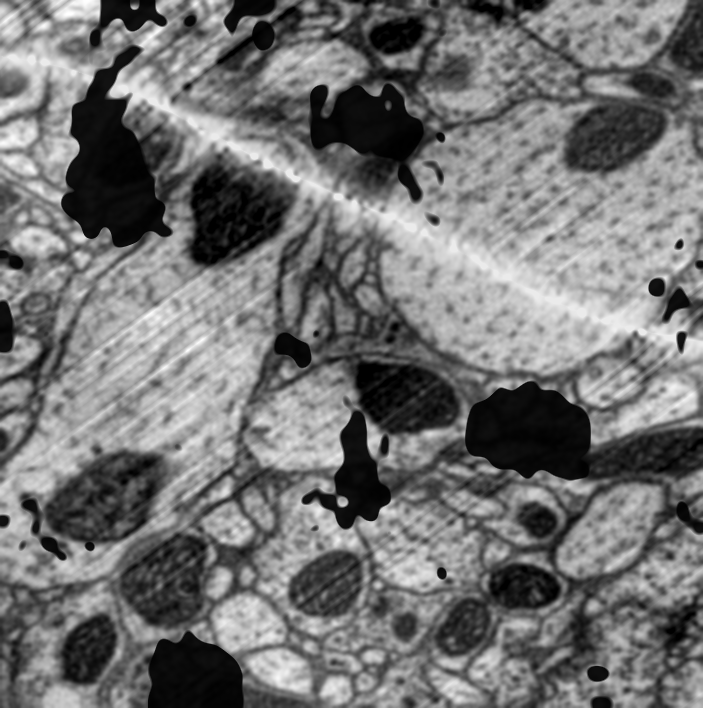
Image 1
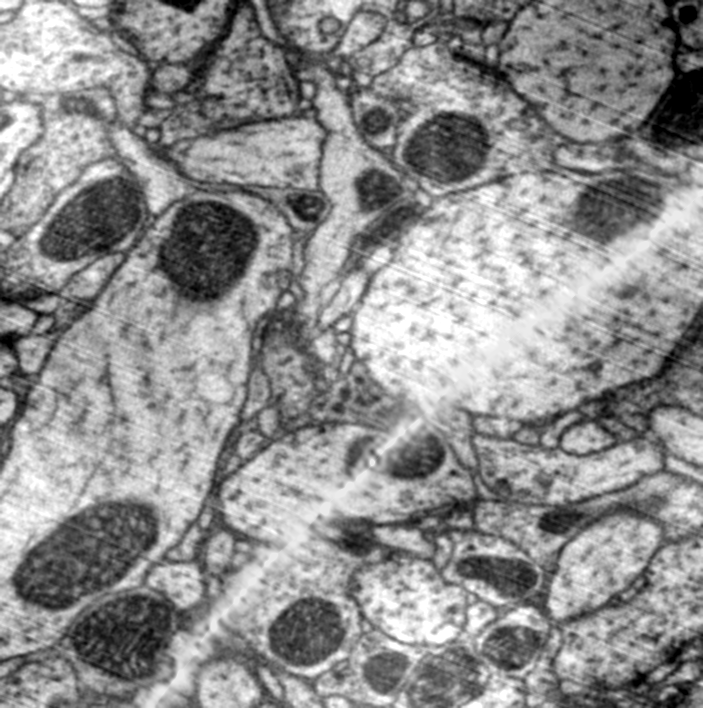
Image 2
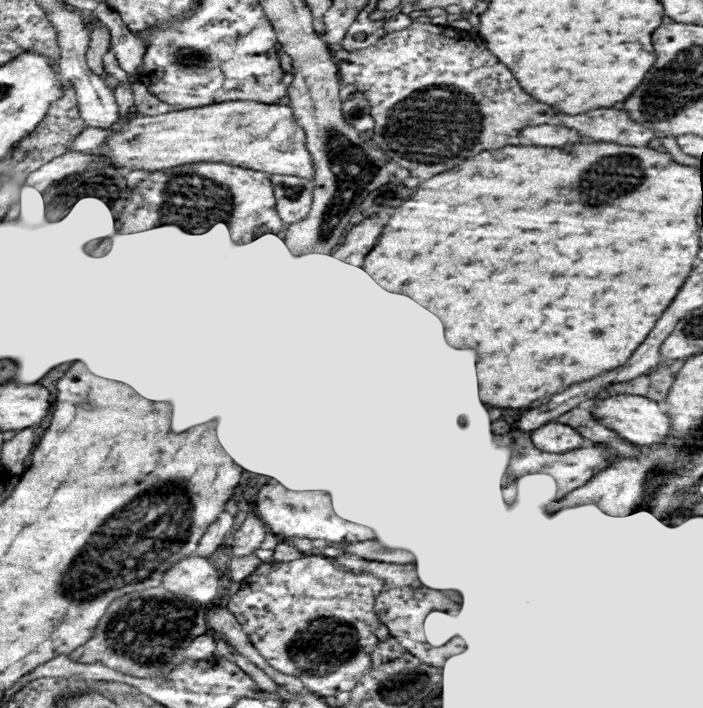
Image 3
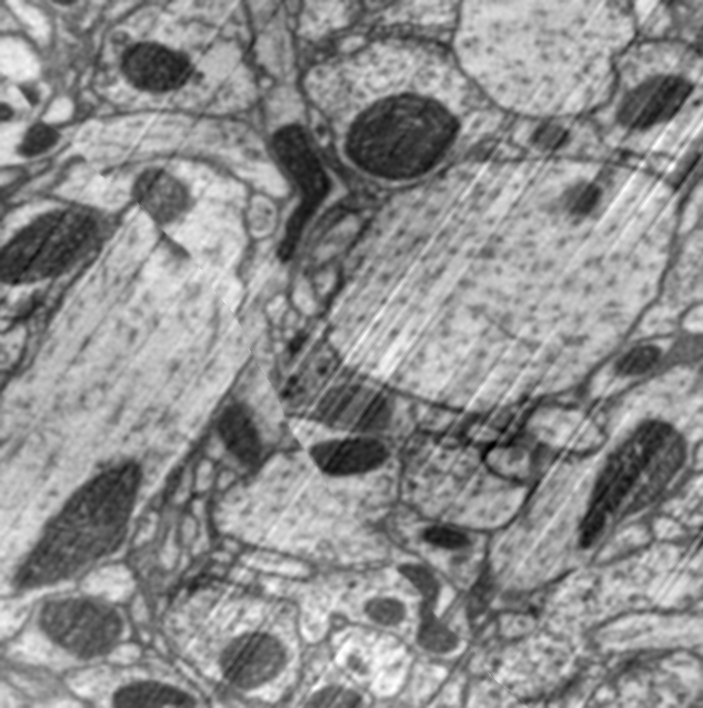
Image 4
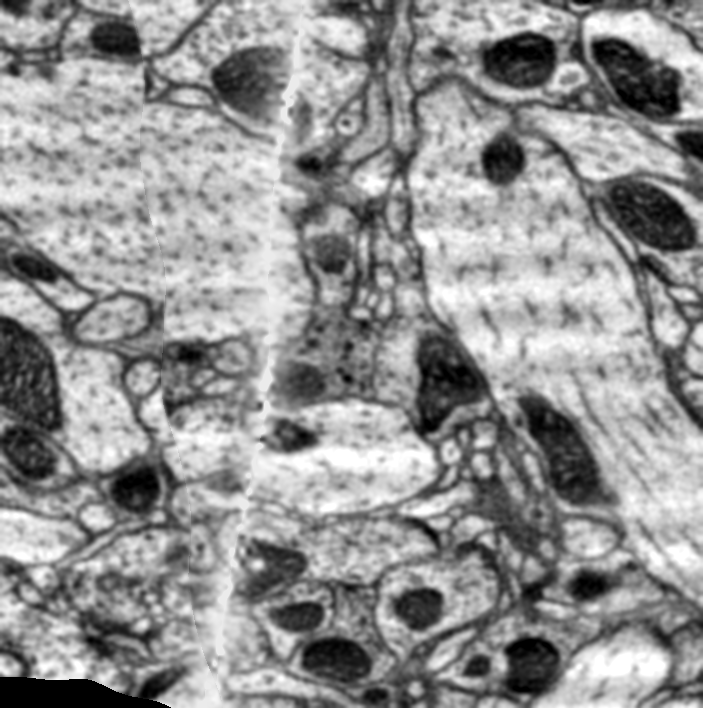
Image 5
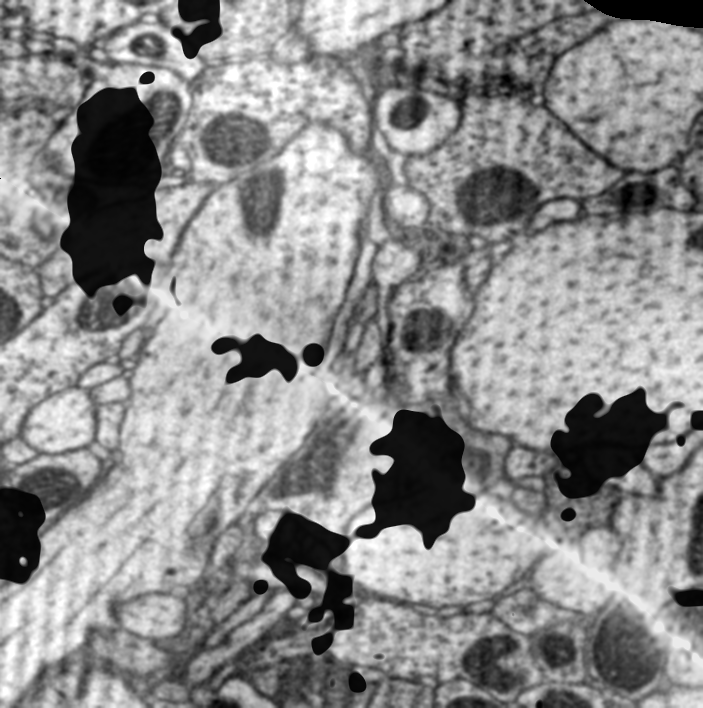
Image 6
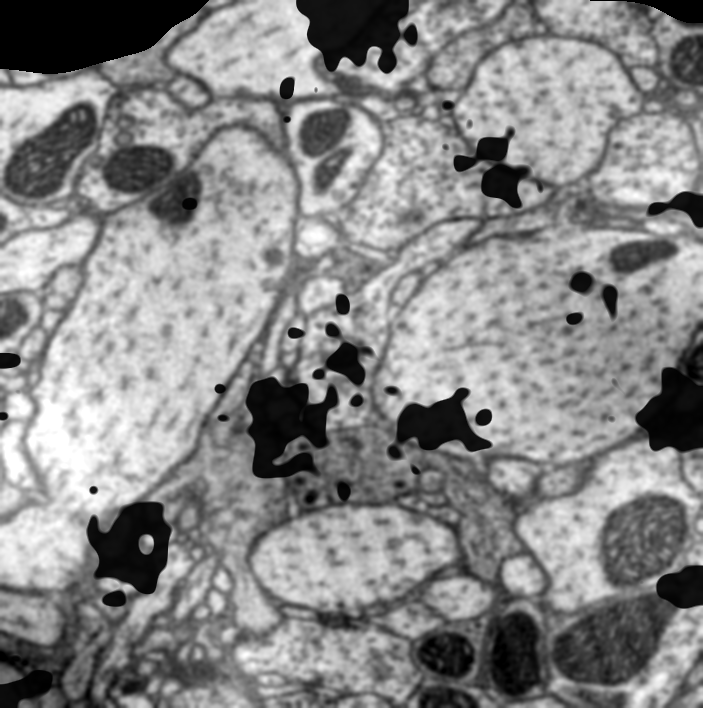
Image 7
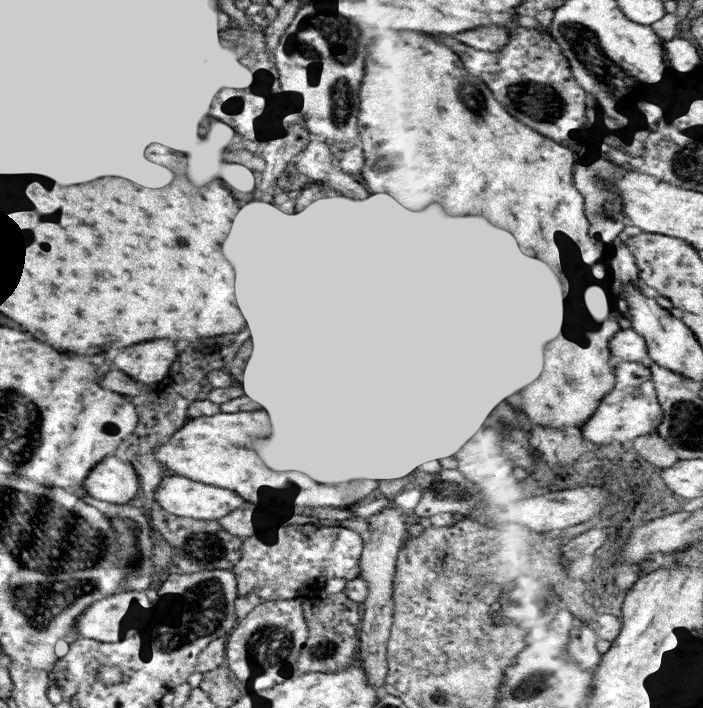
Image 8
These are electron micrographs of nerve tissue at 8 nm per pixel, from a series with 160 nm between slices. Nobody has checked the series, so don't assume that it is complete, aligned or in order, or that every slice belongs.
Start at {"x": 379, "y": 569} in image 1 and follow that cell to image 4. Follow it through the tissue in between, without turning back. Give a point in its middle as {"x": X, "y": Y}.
{"x": 378, "y": 662}

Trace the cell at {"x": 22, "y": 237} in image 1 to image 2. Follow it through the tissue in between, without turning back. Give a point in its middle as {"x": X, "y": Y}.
{"x": 8, "y": 319}

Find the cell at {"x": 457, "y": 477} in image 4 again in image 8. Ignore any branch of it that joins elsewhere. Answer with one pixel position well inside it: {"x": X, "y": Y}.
{"x": 187, "y": 499}

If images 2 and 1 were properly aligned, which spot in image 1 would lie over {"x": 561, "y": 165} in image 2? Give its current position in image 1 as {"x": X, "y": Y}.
{"x": 572, "y": 88}

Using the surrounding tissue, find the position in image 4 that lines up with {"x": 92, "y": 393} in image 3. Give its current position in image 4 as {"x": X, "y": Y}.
{"x": 32, "y": 398}

